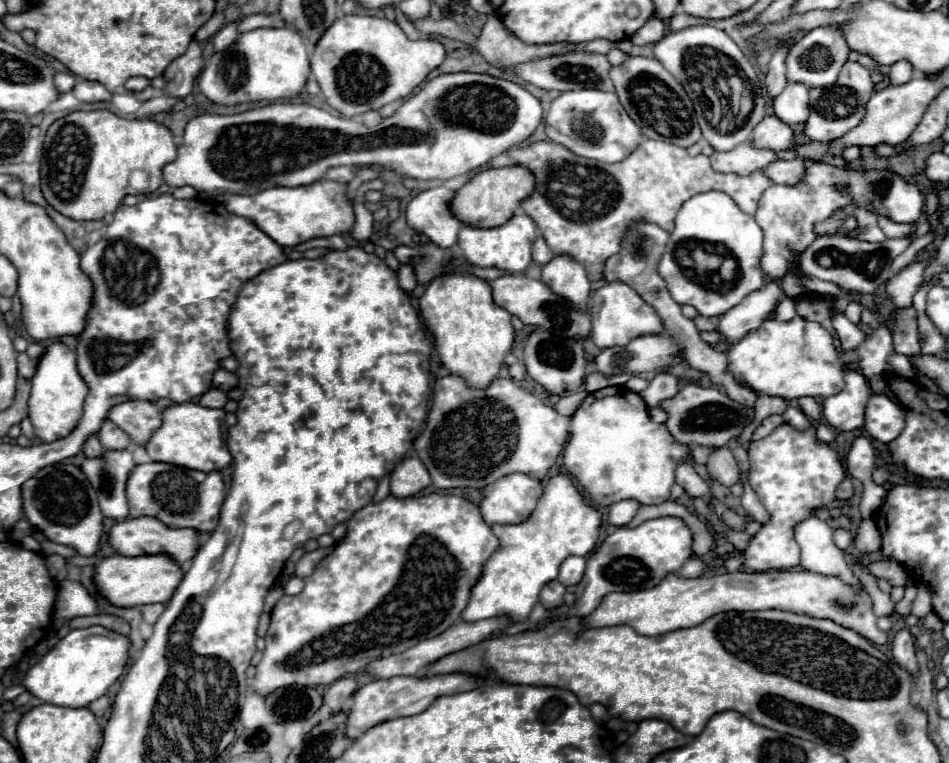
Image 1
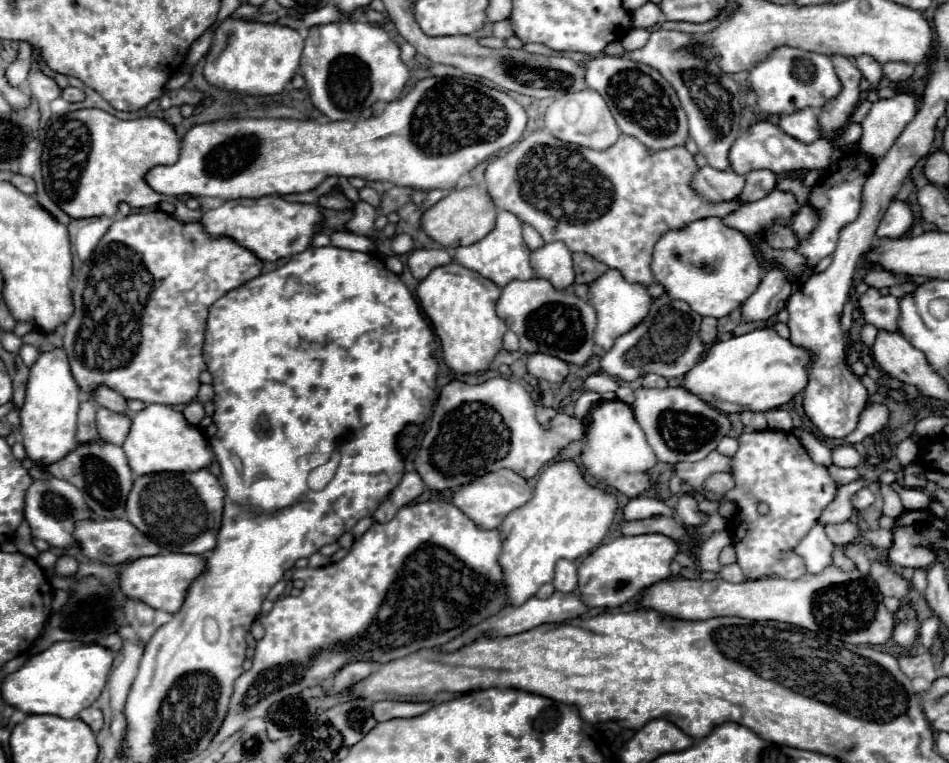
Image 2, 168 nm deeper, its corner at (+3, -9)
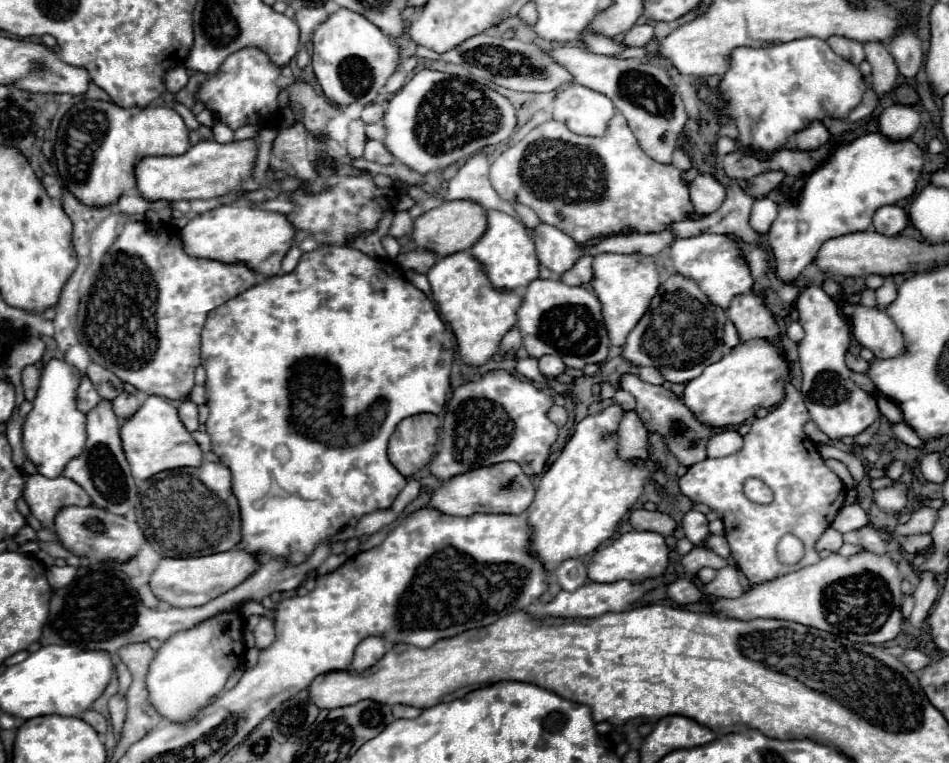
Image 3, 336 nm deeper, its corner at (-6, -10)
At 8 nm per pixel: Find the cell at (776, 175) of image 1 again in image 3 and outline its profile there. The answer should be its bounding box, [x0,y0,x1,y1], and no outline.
[879,105,919,139]

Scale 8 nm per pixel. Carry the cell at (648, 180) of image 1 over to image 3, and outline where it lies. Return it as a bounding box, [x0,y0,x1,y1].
[491,113,693,243]

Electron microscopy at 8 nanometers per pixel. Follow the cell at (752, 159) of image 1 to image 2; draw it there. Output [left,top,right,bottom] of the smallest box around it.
[692,166,746,202]

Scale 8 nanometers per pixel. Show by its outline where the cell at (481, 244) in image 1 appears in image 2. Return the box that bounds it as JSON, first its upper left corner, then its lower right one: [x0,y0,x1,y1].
[456,212,534,288]

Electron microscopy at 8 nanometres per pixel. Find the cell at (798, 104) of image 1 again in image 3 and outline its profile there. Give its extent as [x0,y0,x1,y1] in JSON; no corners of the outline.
[789,123,831,151]

